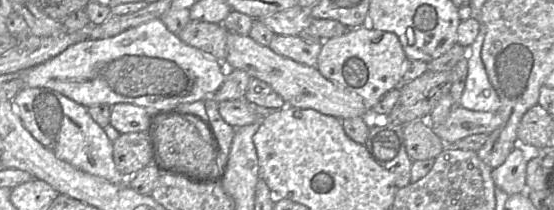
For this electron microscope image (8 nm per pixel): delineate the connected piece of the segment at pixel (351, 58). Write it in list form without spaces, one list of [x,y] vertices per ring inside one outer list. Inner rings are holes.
[[[362,25],[349,28],[341,36],[324,40],[316,68],[325,78],[360,95],[366,108],[371,109],[387,92],[404,82],[408,61],[396,34]]]

